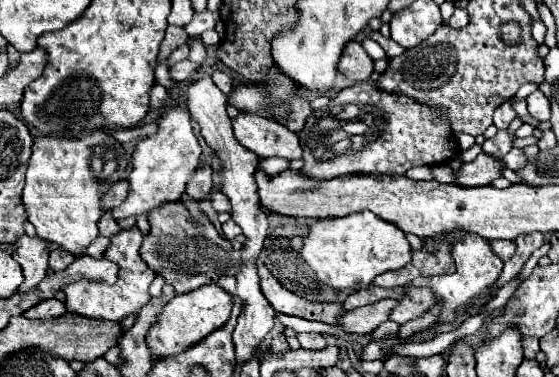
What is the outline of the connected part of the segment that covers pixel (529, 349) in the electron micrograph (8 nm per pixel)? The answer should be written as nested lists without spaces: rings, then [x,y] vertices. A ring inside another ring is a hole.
[[[528,336],[528,338],[522,340],[522,344],[524,344],[524,356],[526,358],[536,358],[536,354],[540,352],[540,340]]]

